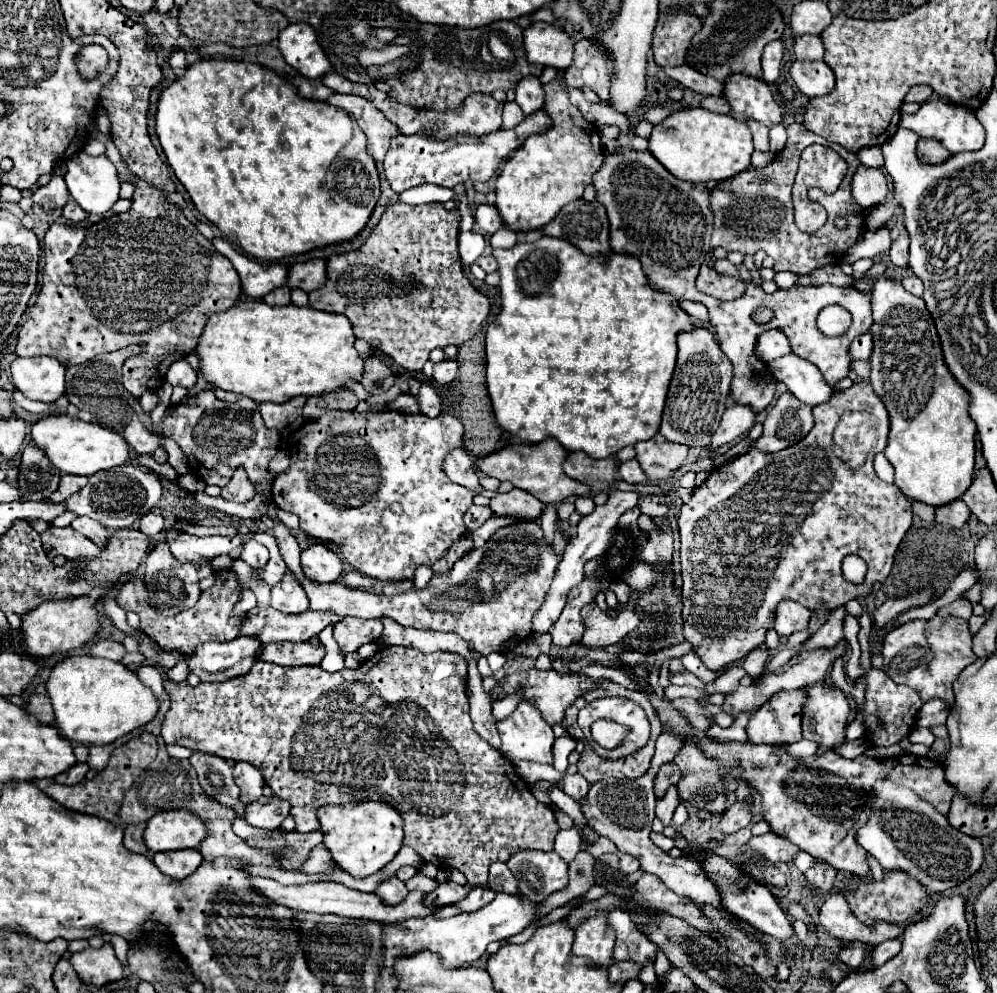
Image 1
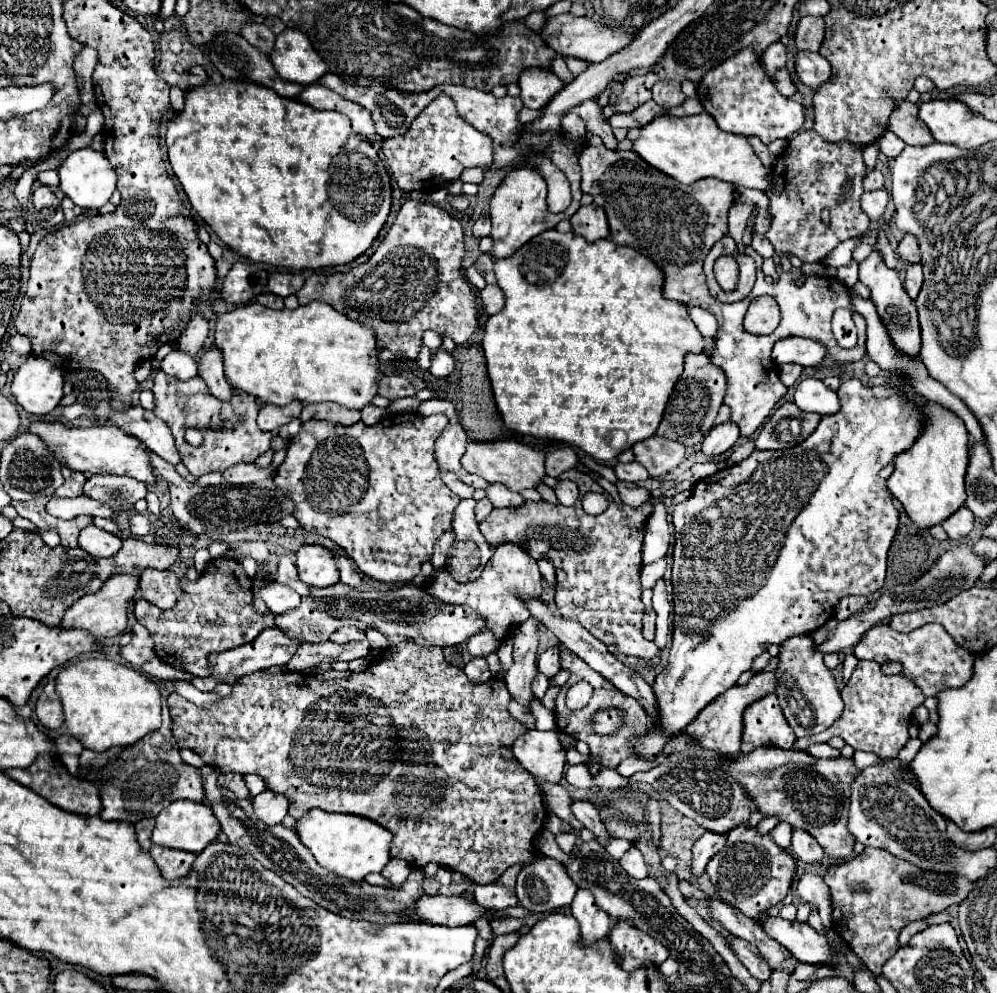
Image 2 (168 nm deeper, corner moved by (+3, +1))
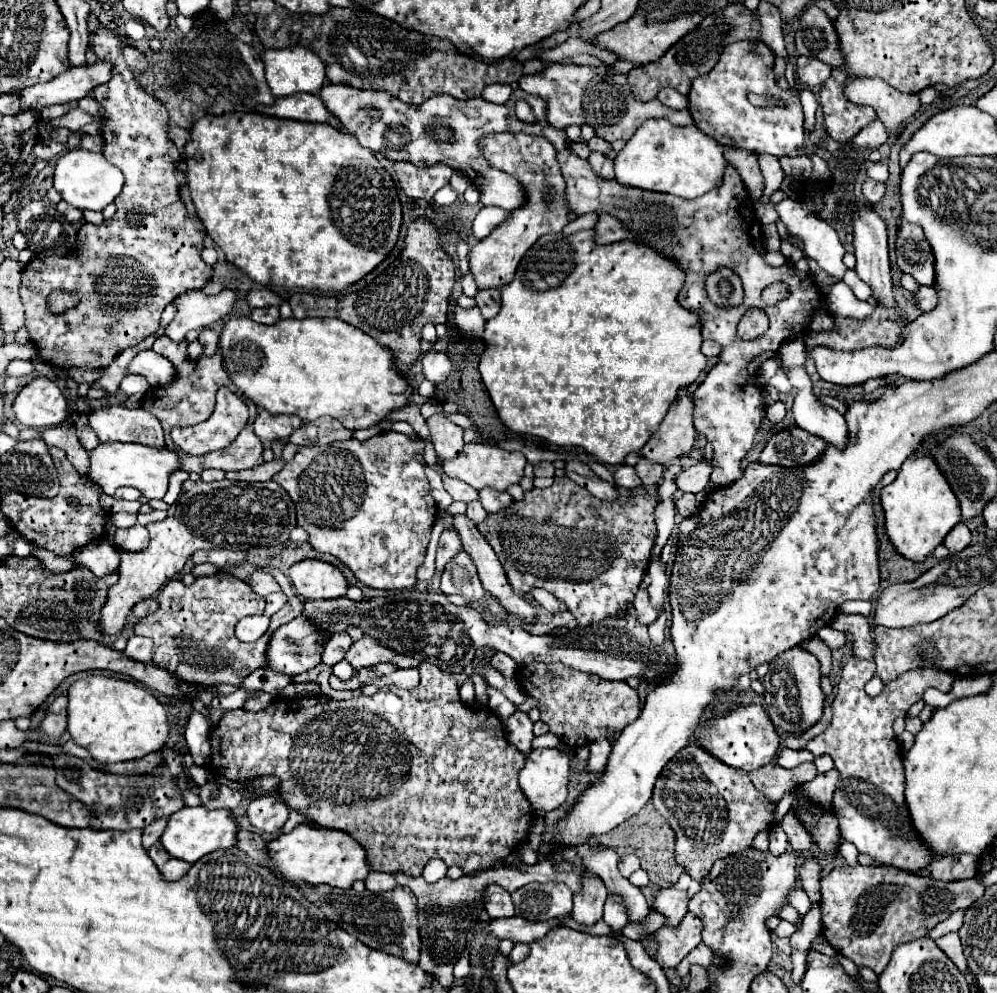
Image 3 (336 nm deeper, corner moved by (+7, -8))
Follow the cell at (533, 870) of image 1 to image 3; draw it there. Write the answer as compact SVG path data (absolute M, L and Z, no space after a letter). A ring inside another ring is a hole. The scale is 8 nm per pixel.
M529 883L511 893L515 915L527 921L549 921L571 913L571 889L561 883Z

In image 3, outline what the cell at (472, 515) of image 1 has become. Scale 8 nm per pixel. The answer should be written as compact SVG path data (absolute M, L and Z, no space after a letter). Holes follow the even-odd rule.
M471 501L471 503L467 503L467 517L475 523L481 523L487 517L487 511L481 507L479 501Z

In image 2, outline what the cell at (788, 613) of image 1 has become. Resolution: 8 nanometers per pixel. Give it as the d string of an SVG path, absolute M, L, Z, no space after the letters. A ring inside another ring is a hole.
M791 636L781 644L779 652L779 680L777 680L777 698L783 708L783 714L793 728L795 736L813 736L827 730L843 712L843 700L835 682L835 676L825 666L821 652L813 650L811 636Z

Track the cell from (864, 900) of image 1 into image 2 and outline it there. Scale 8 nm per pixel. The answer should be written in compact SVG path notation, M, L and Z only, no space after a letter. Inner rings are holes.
M865 848L853 860L831 866L825 874L833 900L833 930L851 946L865 966L879 976L883 964L897 952L897 936L909 922L943 912L951 904L965 900L971 882L963 876L947 876L921 870L879 848Z

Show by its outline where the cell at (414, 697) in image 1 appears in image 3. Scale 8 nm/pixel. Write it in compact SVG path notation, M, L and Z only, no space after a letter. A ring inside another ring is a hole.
M423 661L419 665L421 673L421 683L413 689L399 689L399 687L383 687L377 691L373 697L355 697L349 701L335 701L325 695L313 695L313 697L303 697L295 701L279 699L271 703L263 711L245 711L245 709L235 709L227 711L221 719L221 723L211 731L211 757L209 757L209 769L217 775L225 775L231 781L245 781L245 779L255 779L263 775L275 775L279 777L281 783L281 793L287 805L299 813L305 813L313 817L321 827L327 829L337 829L349 833L365 851L367 851L367 861L375 871L387 871L387 873L397 873L403 871L405 875L411 877L421 877L423 867L431 859L441 859L449 867L457 865L463 869L465 875L473 875L477 871L491 869L497 861L505 859L511 855L519 843L523 843L529 835L529 827L533 823L533 811L523 795L519 781L517 781L517 771L521 771L521 765L525 765L525 757L507 741L503 725L499 717L483 707L471 707L467 709L459 701L459 689L455 683L455 677L451 673L443 673L437 665Z

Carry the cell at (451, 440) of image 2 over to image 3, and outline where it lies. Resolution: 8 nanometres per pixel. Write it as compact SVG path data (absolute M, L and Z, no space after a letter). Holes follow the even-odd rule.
M431 415L427 419L431 441L439 459L455 459L463 449L463 429L445 415Z

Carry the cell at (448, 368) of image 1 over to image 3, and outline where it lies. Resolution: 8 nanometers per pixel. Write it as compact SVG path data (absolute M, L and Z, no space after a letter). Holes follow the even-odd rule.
M429 351L423 355L423 373L431 383L443 383L451 373L451 361L443 351Z

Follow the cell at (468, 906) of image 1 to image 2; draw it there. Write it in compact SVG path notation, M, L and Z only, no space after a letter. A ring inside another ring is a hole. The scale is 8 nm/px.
M487 884L487 886L475 886L475 902L481 904L483 908L509 908L517 906L517 896L503 886Z

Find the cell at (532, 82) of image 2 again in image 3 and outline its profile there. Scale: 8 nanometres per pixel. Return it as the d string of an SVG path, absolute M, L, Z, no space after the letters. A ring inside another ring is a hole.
M553 63L547 69L543 69L541 73L523 75L519 79L519 87L525 93L539 95L549 103L547 105L549 125L553 125L557 129L565 129L569 125L579 125L579 127L591 125L595 129L597 137L601 137L607 143L611 143L615 139L629 141L635 135L635 131L639 129L639 125L651 117L663 117L679 127L693 125L689 109L673 111L673 109L665 107L659 99L651 99L647 103L637 101L629 89L627 75L615 73L609 65L589 67L589 65L573 65L573 63L569 63L569 65Z

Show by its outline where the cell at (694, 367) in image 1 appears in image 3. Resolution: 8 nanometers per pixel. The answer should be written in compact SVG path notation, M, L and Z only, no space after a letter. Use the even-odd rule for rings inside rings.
M687 391L681 393L659 429L651 435L647 445L641 449L641 455L647 461L657 461L659 465L669 465L675 457L687 455L695 445L695 425L693 425L693 399Z

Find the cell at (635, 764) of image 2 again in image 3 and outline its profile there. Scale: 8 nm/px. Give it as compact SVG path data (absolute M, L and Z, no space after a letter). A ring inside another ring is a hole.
M601 737L597 741L593 741L589 745L591 749L591 755L589 755L589 765L587 765L587 771L589 773L595 773L595 775L601 775L603 769L605 769L605 763L607 763L607 757L611 753L611 741Z

